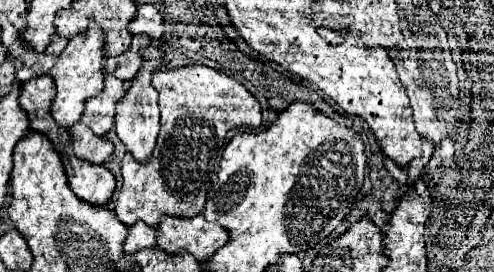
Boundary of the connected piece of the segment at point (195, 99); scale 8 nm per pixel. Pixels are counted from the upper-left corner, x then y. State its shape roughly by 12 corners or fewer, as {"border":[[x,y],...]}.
{"border":[[206,65],[154,71],[152,159],[122,159],[128,227],[202,211],[256,97]]}

